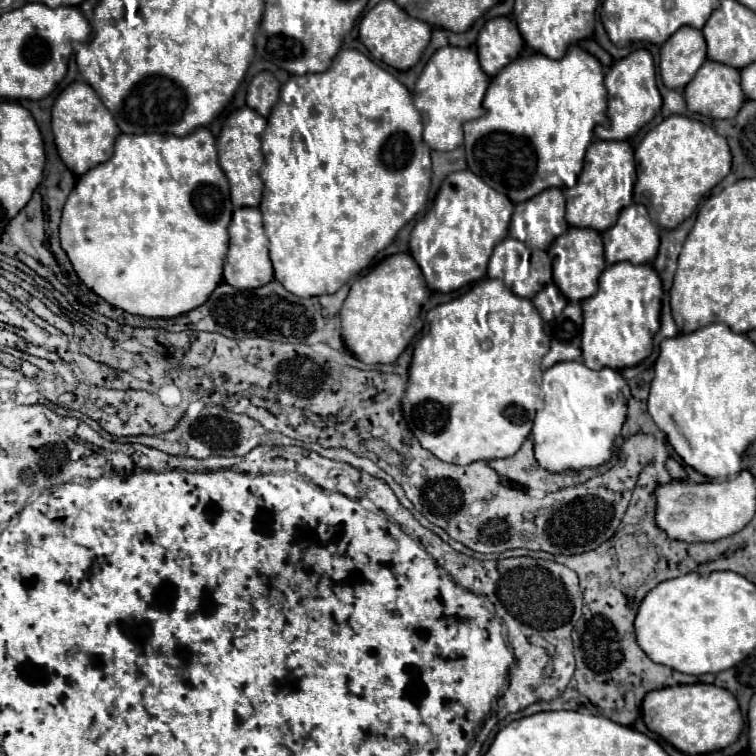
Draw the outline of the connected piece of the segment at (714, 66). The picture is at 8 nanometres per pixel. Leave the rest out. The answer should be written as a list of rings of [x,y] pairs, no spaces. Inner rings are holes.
[[[707,59],[697,71],[697,75],[693,77],[693,81],[685,87],[685,101],[689,111],[711,117],[711,119],[735,117],[737,109],[741,109],[741,105],[745,103],[745,95],[741,93],[741,85],[739,85],[739,71],[729,65]]]

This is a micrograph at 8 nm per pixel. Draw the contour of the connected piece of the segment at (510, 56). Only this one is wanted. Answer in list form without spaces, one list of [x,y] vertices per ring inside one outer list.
[[[495,17],[485,23],[477,37],[477,57],[481,69],[495,77],[505,65],[515,61],[523,49],[523,37],[515,21]]]

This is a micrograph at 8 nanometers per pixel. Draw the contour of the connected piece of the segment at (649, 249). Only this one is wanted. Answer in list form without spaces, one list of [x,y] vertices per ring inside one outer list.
[[[629,205],[619,213],[617,223],[603,233],[607,263],[629,261],[649,265],[659,251],[659,227],[649,219],[643,205]]]

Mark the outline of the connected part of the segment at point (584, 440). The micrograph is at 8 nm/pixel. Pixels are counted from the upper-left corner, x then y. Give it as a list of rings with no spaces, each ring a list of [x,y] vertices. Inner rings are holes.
[[[563,361],[563,363],[555,363],[551,369],[547,369],[543,373],[541,389],[543,389],[543,394],[539,395],[537,405],[535,405],[537,417],[535,417],[533,431],[531,431],[537,463],[551,473],[579,471],[585,467],[605,465],[613,455],[613,445],[627,419],[627,401],[629,401],[631,393],[629,393],[629,385],[623,379],[623,375],[617,369],[609,369],[609,367],[605,367],[601,371],[593,371],[581,361]]]

